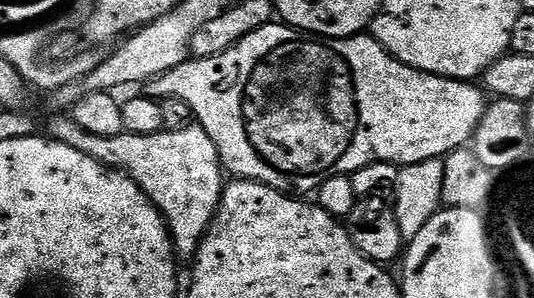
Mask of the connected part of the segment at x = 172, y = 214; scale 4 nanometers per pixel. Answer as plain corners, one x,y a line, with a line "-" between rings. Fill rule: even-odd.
70,117
52,118
56,119
49,121
47,131
51,138
57,143
70,145
70,149
78,149
78,153
86,153
86,157
94,157
94,161
98,161
104,167
127,173
164,216
177,256
195,256
196,250
200,248
202,237
208,232
212,218
216,215
216,209
220,204
220,194
224,192
226,186
226,175
220,166
220,154
214,141
210,141
206,129
202,129
199,125
189,125
177,131
162,130
149,135
125,133
118,137
98,137
95,133
86,133
86,129
82,129

